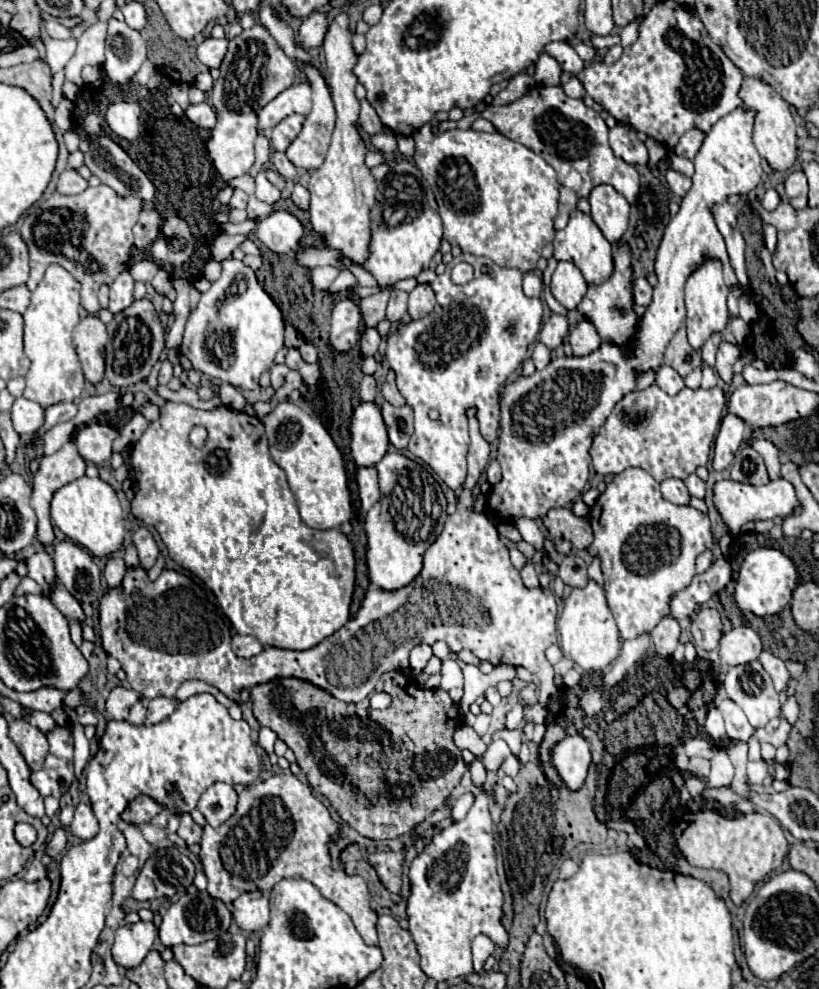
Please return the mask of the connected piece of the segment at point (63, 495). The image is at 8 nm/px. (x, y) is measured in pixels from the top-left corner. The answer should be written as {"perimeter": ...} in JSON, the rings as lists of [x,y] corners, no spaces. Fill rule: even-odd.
{"perimeter":[[[82,476],[58,488],[50,502],[50,516],[52,516],[52,522],[66,534],[66,538],[80,544],[94,556],[110,556],[118,552],[126,536],[124,516],[122,516],[122,508],[116,498],[116,492],[102,478]]]}

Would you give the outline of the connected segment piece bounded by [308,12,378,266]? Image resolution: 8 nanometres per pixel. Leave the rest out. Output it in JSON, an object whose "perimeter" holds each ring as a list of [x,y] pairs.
{"perimeter":[[[340,12],[330,24],[324,38],[326,68],[330,72],[330,90],[332,90],[332,100],[336,106],[338,120],[336,120],[336,130],[332,134],[332,144],[328,148],[324,164],[310,174],[308,192],[312,196],[310,224],[314,232],[322,238],[322,244],[330,250],[338,250],[346,260],[354,262],[356,266],[362,266],[370,256],[370,250],[368,250],[370,238],[372,238],[370,210],[376,204],[378,182],[372,176],[370,168],[364,164],[368,148],[358,132],[360,102],[354,94],[358,78],[352,72],[358,62],[358,54],[352,48],[352,32],[348,24],[350,24],[348,14]]]}

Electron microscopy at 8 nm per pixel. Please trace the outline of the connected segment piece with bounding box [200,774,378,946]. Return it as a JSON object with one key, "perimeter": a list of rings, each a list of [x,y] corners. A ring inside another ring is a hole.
{"perimeter":[[[276,774],[268,780],[254,782],[240,790],[238,794],[238,808],[236,812],[218,828],[212,828],[210,824],[204,826],[204,836],[200,842],[200,862],[204,866],[204,874],[208,878],[208,894],[212,898],[222,900],[226,906],[232,906],[232,902],[252,890],[268,892],[274,884],[278,884],[282,878],[302,876],[304,880],[310,880],[324,898],[338,904],[354,922],[358,934],[368,946],[378,944],[376,936],[376,912],[370,910],[368,898],[368,886],[360,876],[350,876],[344,870],[332,870],[332,858],[330,858],[330,842],[338,840],[342,834],[342,824],[336,822],[328,808],[318,802],[310,790],[308,784],[300,782],[294,774]]]}

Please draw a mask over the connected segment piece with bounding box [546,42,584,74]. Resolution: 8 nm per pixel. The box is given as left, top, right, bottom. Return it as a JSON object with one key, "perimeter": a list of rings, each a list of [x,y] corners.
{"perimeter":[[[552,42],[550,46],[546,46],[546,52],[560,62],[562,70],[578,74],[584,68],[584,60],[576,54],[576,50],[568,42]]]}

